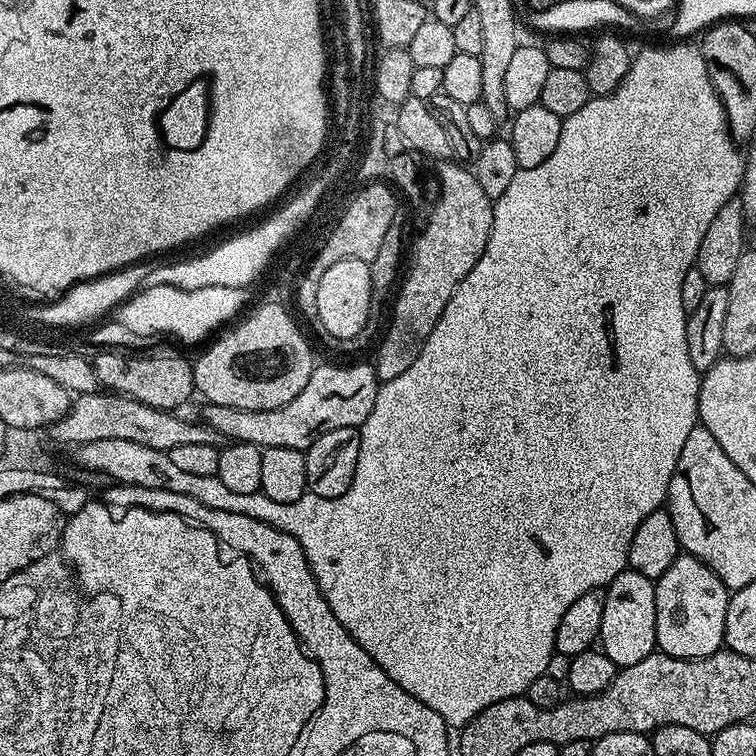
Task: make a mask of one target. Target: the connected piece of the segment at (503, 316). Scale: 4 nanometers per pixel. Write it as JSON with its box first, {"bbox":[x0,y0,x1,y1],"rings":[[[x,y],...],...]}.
{"bbox":[75,42,745,729],"rings":[[[692,42],[672,43],[676,44],[670,45],[669,48],[644,48],[640,53],[637,51],[630,70],[613,92],[609,92],[607,96],[589,98],[586,106],[582,106],[582,110],[578,110],[578,114],[563,117],[558,134],[558,146],[554,146],[554,154],[550,154],[550,158],[546,158],[546,162],[542,162],[542,166],[522,168],[516,172],[510,186],[506,186],[506,194],[502,194],[493,203],[492,229],[482,258],[478,258],[478,262],[474,262],[474,270],[470,270],[470,274],[466,274],[466,278],[462,278],[462,282],[458,286],[458,290],[454,290],[450,302],[446,302],[446,310],[442,310],[442,318],[438,318],[434,330],[430,330],[430,338],[426,338],[426,346],[422,346],[422,350],[418,354],[418,358],[414,358],[410,370],[398,374],[398,378],[383,381],[377,387],[374,410],[370,410],[366,422],[361,424],[358,429],[360,433],[358,466],[354,470],[354,482],[350,482],[350,490],[346,490],[346,494],[342,494],[338,498],[322,498],[307,491],[302,498],[298,498],[298,502],[274,502],[274,498],[266,498],[266,494],[262,491],[254,494],[237,494],[236,491],[229,490],[216,475],[205,478],[183,472],[171,460],[167,452],[150,450],[150,446],[138,446],[138,442],[126,442],[122,438],[102,438],[98,442],[79,445],[75,449],[76,460],[81,464],[79,467],[89,472],[102,474],[112,482],[129,484],[130,486],[150,486],[150,490],[171,490],[174,494],[187,494],[190,498],[198,498],[198,502],[202,502],[202,506],[210,506],[210,510],[230,510],[230,514],[250,514],[250,518],[258,518],[258,522],[266,522],[270,526],[290,534],[290,538],[298,538],[302,552],[306,554],[310,570],[318,582],[321,594],[326,598],[330,610],[334,610],[334,618],[338,618],[338,622],[342,622],[342,626],[346,626],[350,638],[354,638],[354,642],[358,642],[358,646],[362,646],[362,650],[366,650],[366,654],[370,654],[370,658],[374,658],[374,662],[378,662],[378,666],[382,670],[386,670],[386,674],[390,674],[390,678],[394,678],[394,682],[398,682],[398,686],[402,686],[402,690],[406,690],[406,694],[410,694],[414,698],[418,698],[418,702],[430,706],[430,710],[434,710],[434,714],[441,716],[444,723],[453,729],[462,729],[470,722],[470,718],[482,714],[482,710],[486,710],[486,706],[490,706],[494,702],[502,702],[506,698],[514,698],[515,696],[524,696],[530,684],[546,672],[547,663],[550,662],[552,654],[556,652],[558,622],[562,622],[562,614],[566,614],[566,610],[570,610],[574,601],[577,598],[582,598],[582,594],[586,594],[586,590],[607,588],[611,580],[618,578],[618,574],[628,568],[630,542],[634,542],[634,530],[638,530],[638,526],[642,526],[642,518],[646,518],[646,514],[654,514],[665,507],[670,478],[674,478],[674,466],[678,466],[678,454],[682,454],[682,446],[686,443],[690,430],[694,430],[698,426],[701,373],[696,371],[694,362],[690,362],[690,350],[686,350],[686,326],[688,325],[689,312],[682,306],[682,278],[686,278],[686,272],[695,265],[698,246],[702,246],[702,238],[705,236],[706,229],[710,226],[714,214],[718,214],[718,210],[722,210],[722,206],[726,206],[726,202],[733,200],[739,193],[740,184],[744,180],[745,157],[742,155],[741,149],[740,152],[736,149],[739,148],[737,141],[732,139],[732,134],[728,130],[724,103],[716,97],[712,80],[708,77],[708,67],[704,65],[699,47]]]}

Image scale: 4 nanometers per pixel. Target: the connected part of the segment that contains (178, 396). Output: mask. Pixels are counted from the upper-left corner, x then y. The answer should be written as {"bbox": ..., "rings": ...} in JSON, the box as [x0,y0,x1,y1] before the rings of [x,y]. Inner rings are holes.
{"bbox":[92,350,196,410],"rings":[[[100,350],[92,360],[92,365],[96,371],[96,381],[103,389],[146,402],[146,406],[180,410],[196,392],[193,361],[176,352],[160,352],[157,356],[127,356],[124,352]]]}

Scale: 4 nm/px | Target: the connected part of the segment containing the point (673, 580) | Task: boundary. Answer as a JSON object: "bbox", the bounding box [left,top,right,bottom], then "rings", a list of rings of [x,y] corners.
{"bbox":[655,554,730,658],"rings":[[[681,554],[655,581],[656,647],[674,658],[706,658],[721,651],[730,589],[698,558]]]}

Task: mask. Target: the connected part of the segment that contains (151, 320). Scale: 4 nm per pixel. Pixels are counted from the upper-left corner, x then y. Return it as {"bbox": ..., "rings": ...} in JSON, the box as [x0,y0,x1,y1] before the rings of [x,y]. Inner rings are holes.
{"bbox":[118,285,249,340],"rings":[[[154,285],[129,296],[120,305],[118,315],[121,326],[136,336],[160,336],[165,332],[166,335],[177,336],[180,340],[200,340],[203,336],[211,337],[217,330],[235,321],[249,307],[248,293],[247,287],[207,286],[184,290],[170,285]]]}

